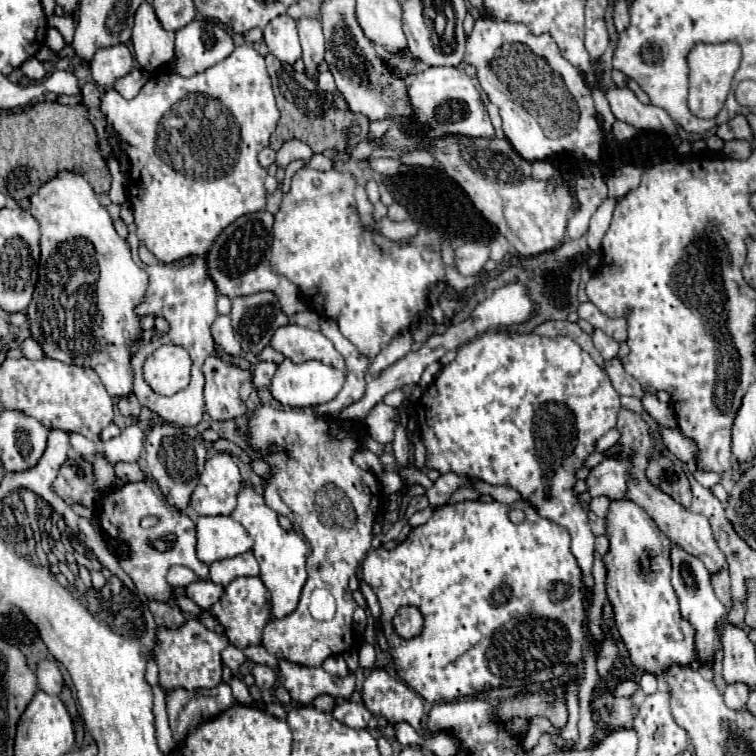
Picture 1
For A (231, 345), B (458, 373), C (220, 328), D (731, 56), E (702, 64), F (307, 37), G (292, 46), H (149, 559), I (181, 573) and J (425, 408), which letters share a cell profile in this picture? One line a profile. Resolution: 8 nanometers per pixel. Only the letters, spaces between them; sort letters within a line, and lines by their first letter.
A C
B J
D E
F
G
H
I

